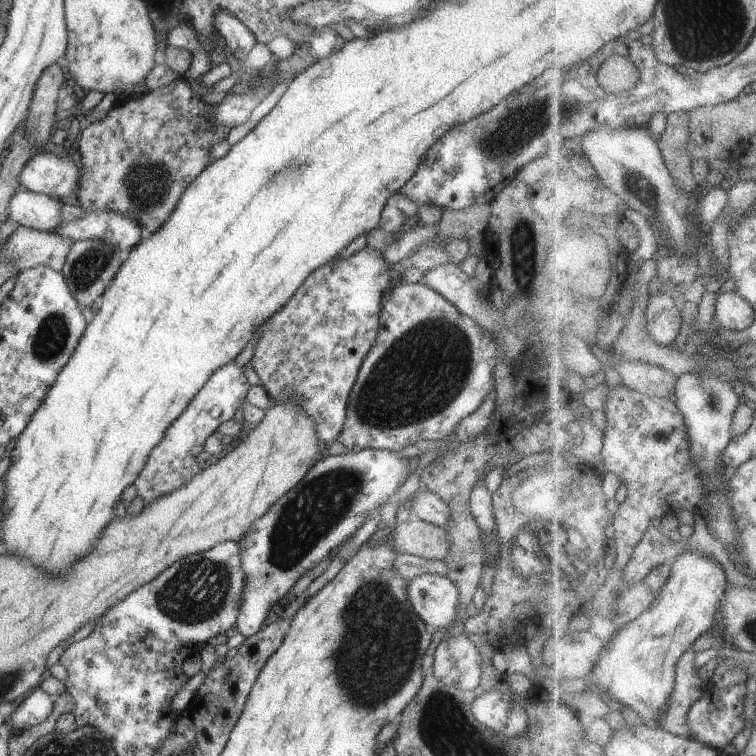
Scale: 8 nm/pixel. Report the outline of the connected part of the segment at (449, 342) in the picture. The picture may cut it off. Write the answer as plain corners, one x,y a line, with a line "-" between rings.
406,283
396,286
390,297
384,299
383,308
379,315
379,328
376,343
367,353
362,365
357,373
357,380
349,395
349,404
347,407
347,420
344,424
344,431
341,433
340,439
349,451
359,452
366,448
387,449
398,453
404,447
415,445
419,440
434,440
439,443
445,443
453,439
454,432
458,428
459,422
464,418
476,412
487,396
493,391
495,379
493,378
496,365
503,362
503,345
501,340
494,338
482,329
472,318
461,314
446,298
443,298
426,285

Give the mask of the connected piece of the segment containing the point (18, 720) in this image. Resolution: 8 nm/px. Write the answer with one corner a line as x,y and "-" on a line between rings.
40,688
26,694
19,705
8,718
7,722
12,726
14,733
28,730
32,726
41,724
53,711
55,698
48,695

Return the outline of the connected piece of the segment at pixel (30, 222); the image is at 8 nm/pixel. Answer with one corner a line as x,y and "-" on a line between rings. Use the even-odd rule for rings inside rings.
19,188
8,206
9,219
26,228
51,233
62,226
62,200

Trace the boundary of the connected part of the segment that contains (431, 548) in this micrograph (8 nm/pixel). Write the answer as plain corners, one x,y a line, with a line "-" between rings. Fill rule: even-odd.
419,518
394,525
391,540
398,553
442,561
449,552
447,531

